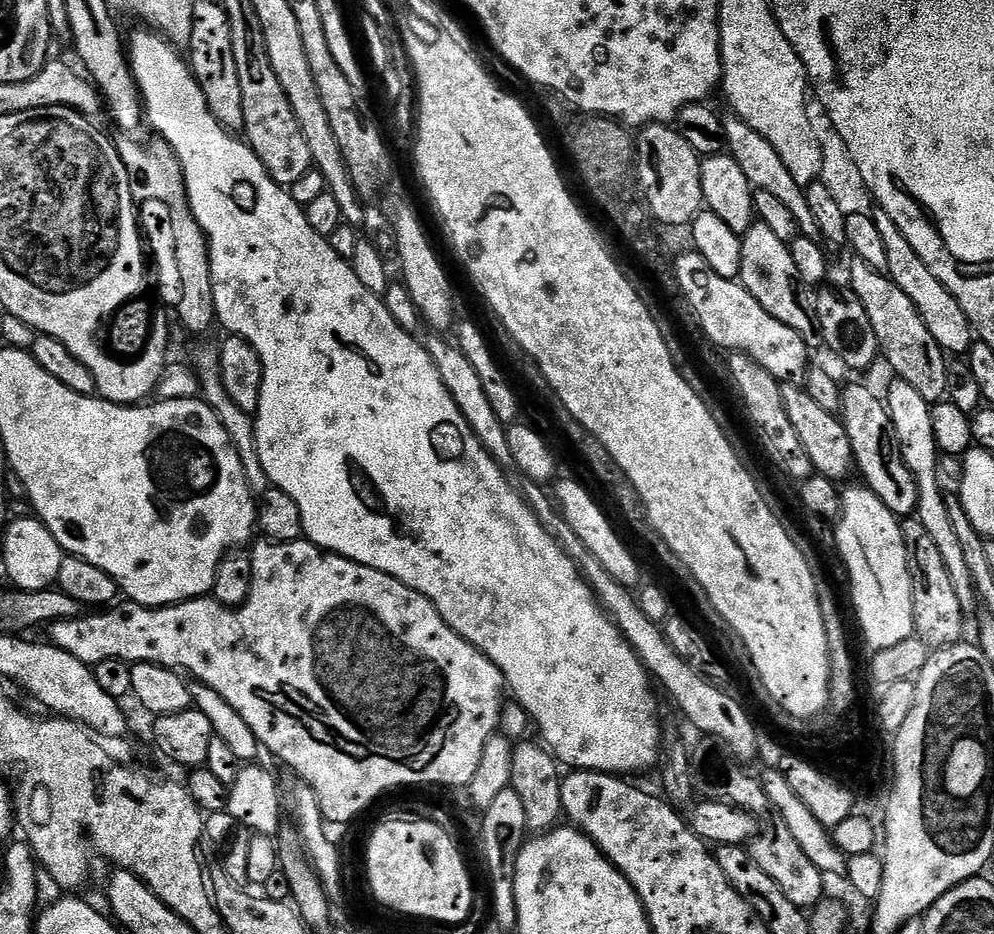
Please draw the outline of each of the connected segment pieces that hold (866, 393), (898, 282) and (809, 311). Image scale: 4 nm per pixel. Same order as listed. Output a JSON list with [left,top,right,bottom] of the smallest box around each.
[[838,384,918,518],[875,215,974,354],[738,222,820,346]]

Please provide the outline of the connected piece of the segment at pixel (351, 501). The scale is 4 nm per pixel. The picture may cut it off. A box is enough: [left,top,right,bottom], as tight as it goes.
[126,30,662,774]

